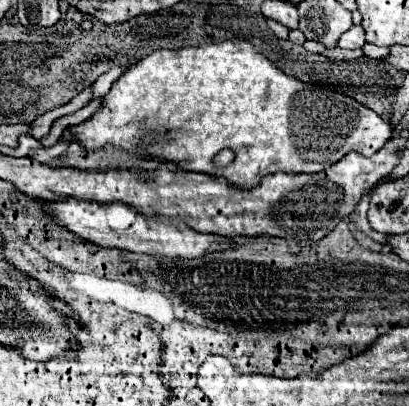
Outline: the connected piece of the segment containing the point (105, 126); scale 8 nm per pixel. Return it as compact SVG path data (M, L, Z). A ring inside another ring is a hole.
M237 39L209 42L201 47L153 51L139 63L131 65L111 85L111 91L103 97L97 113L81 125L65 129L61 139L77 141L85 149L103 149L105 145L111 145L121 151L135 151L143 145L143 153L149 157L171 161L185 171L189 169L211 177L223 177L239 189L253 189L265 175L279 171L319 173L337 163L349 151L371 157L391 139L391 135L393 127L375 111L329 87L287 79L287 75L277 71L269 59L257 55L251 43ZM143 137L151 137L151 143L143 143ZM221 149L231 149L235 153L233 163L225 169L213 165L213 157Z

